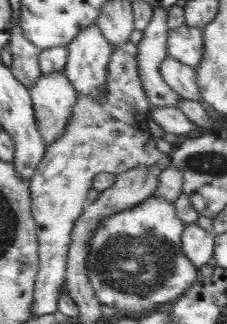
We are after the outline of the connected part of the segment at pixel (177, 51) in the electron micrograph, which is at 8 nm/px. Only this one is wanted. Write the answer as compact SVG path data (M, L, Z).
M186 23L168 31L166 53L186 66L198 68L204 51L203 29Z

